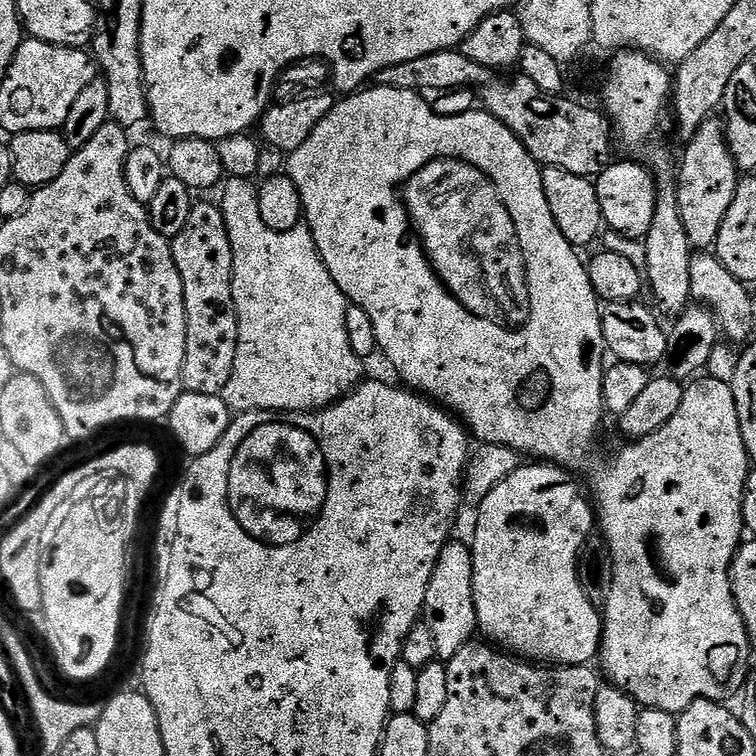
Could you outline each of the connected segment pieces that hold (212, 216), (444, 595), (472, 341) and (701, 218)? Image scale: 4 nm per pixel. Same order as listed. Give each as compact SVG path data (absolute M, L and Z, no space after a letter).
M193 203L190 218L186 218L186 227L182 234L171 237L174 266L182 278L184 305L186 306L186 358L182 362L182 382L184 391L194 394L223 396L230 374L234 374L234 354L238 354L238 314L232 293L232 275L234 274L234 254L222 218L219 203Z
M449 542L438 558L438 566L434 566L434 574L430 578L430 586L426 586L426 602L422 609L422 622L430 626L430 634L434 634L436 655L447 658L458 654L462 646L466 646L478 632L476 623L476 607L474 606L474 562L472 550L467 543Z
M368 86L363 90L345 95L343 98L345 100L337 99L333 103L332 108L326 114L326 118L322 118L322 122L318 122L318 126L314 126L310 138L306 138L306 142L302 142L302 146L298 146L298 150L291 153L289 160L292 161L289 162L288 168L286 168L287 175L291 176L292 181L298 186L298 194L302 198L302 206L304 207L304 220L312 232L314 242L318 246L318 254L322 258L330 278L334 278L334 282L338 282L338 290L342 290L342 294L347 298L349 305L366 310L366 314L370 314L370 322L374 322L376 347L382 353L382 356L384 352L385 358L396 367L397 374L405 380L401 381L409 389L427 396L429 400L443 406L449 413L455 414L460 423L468 429L475 439L477 436L477 441L480 444L501 444L507 448L513 448L515 452L520 453L521 457L535 458L540 462L551 462L565 470L578 467L591 454L592 443L596 440L596 431L599 430L604 416L606 417L604 407L604 374L606 371L604 356L606 357L606 349L601 322L602 301L590 282L585 261L583 259L580 261L581 253L573 248L570 242L566 242L562 230L558 230L558 222L554 222L554 214L550 214L550 202L546 202L546 190L542 190L541 165L536 163L535 158L526 150L526 146L522 146L518 137L502 122L498 122L498 118L491 116L489 112L477 110L477 112L464 112L461 116L439 116L423 100L425 97L421 93L398 90L397 88L381 88L379 86Z
M713 118L702 122L700 129L683 147L680 176L676 180L682 226L686 226L686 238L690 238L693 249L712 250L722 230L726 210L730 210L730 202L734 202L738 183L738 169L728 145L728 133L723 119Z

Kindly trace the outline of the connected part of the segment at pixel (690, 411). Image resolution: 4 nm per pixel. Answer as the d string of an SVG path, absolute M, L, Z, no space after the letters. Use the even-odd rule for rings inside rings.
M706 375L693 379L685 387L682 406L678 406L678 414L674 414L674 418L670 418L666 426L662 426L654 434L628 442L613 460L606 461L597 470L596 477L592 480L592 492L590 488L590 499L594 505L598 528L601 533L604 531L604 540L608 543L609 554L612 555L612 585L608 588L608 597L602 603L604 636L600 639L598 664L604 667L603 675L617 688L633 696L641 709L666 710L673 714L684 712L696 700L727 701L727 696L732 696L735 692L736 696L744 688L750 676L748 631L732 593L732 560L746 536L742 498L746 490L750 461L746 446L742 442L738 406L734 402L731 383L727 379L719 380L716 376Z

